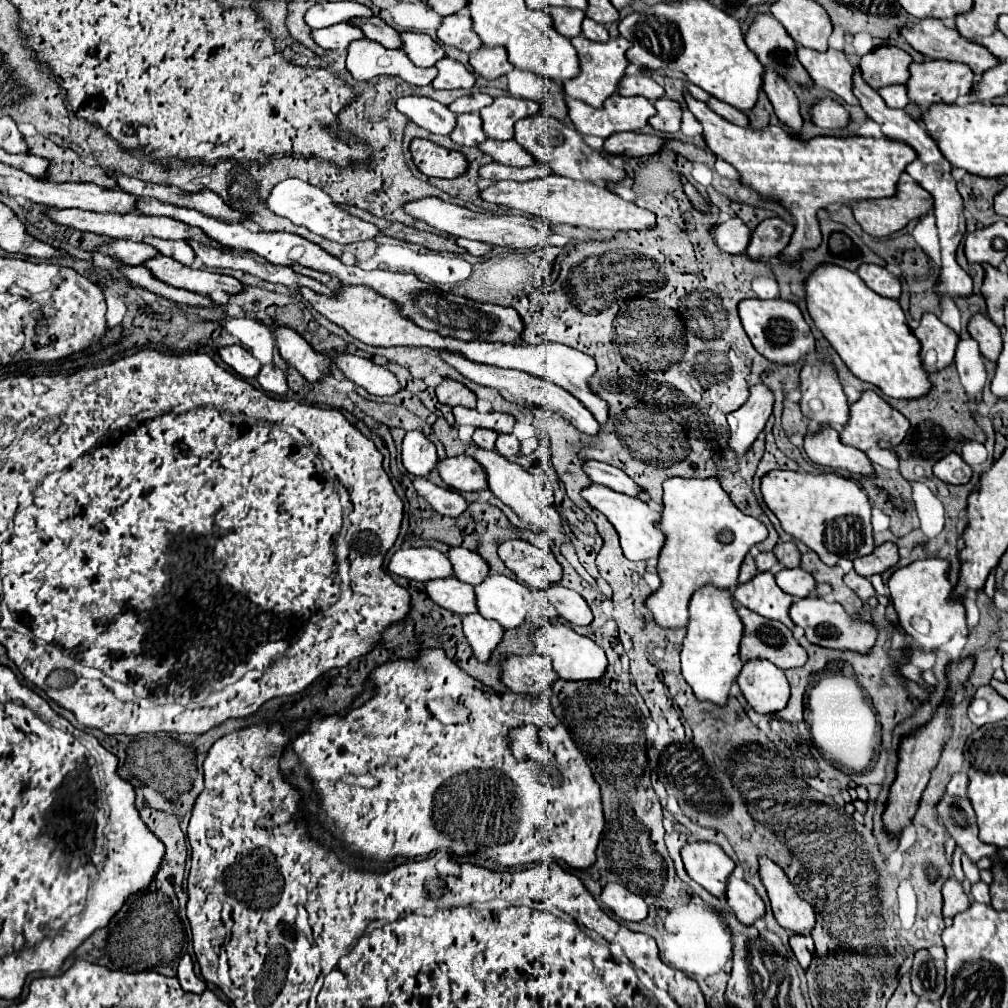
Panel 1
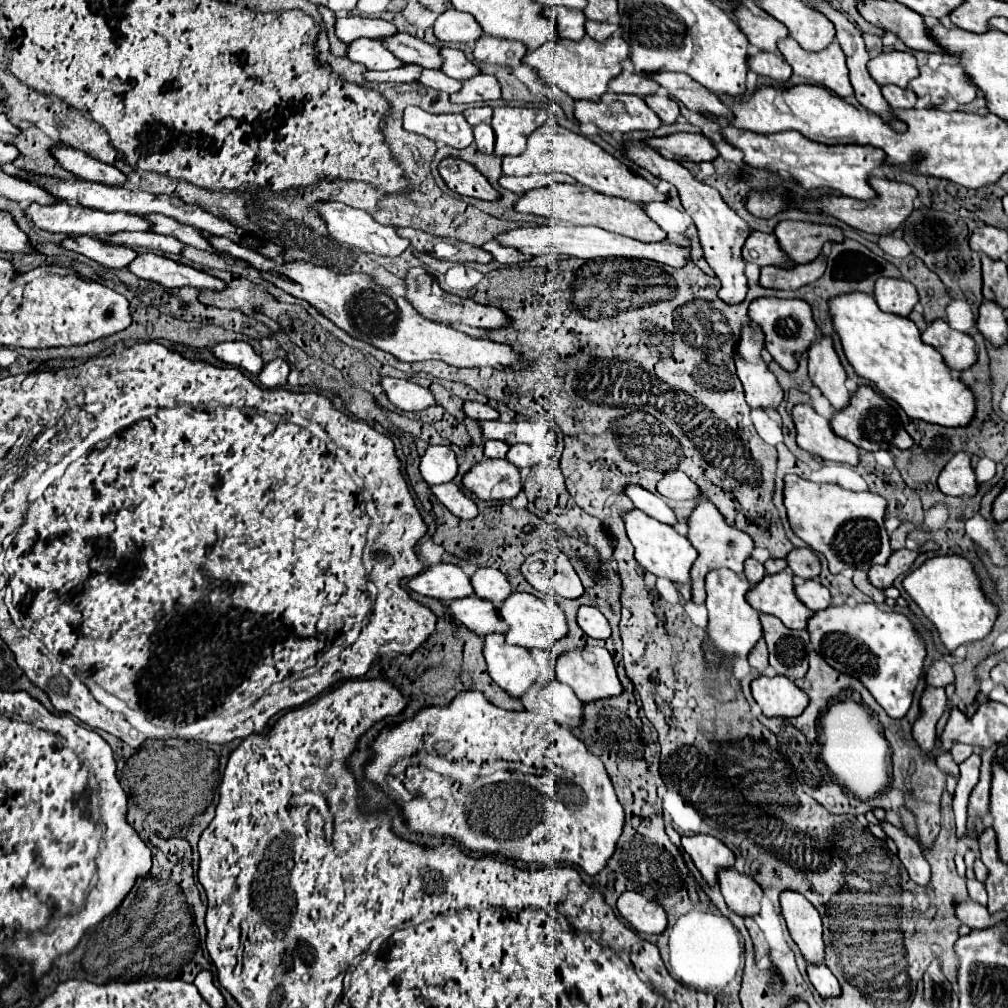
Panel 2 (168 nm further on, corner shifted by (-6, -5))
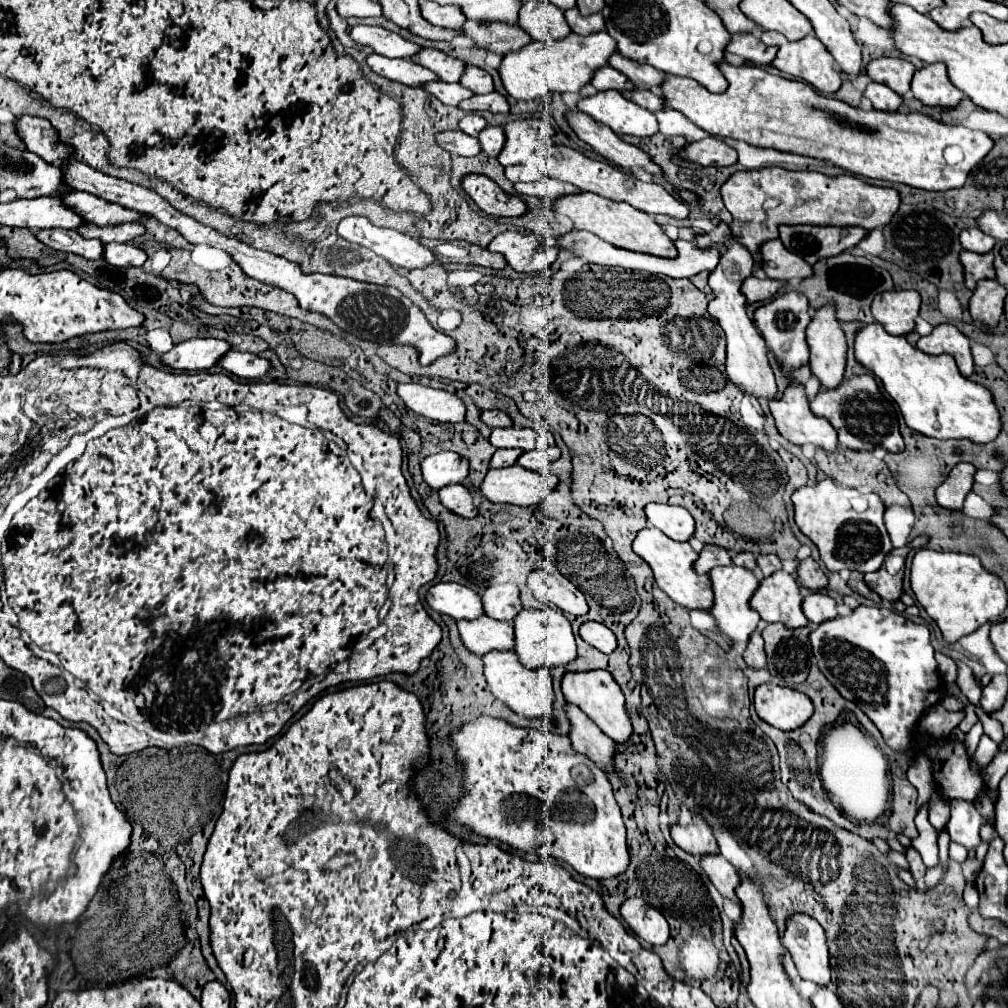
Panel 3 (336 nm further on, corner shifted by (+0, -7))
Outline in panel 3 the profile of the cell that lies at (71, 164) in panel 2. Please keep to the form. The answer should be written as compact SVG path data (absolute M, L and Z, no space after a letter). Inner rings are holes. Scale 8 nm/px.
M23 115L15 121L15 133L21 137L29 151L37 153L47 163L61 165L71 155L71 149L67 149L67 145L57 143L57 131L47 119Z

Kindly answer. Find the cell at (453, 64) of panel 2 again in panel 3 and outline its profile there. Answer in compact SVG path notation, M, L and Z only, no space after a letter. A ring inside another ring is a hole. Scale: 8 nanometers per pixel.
M473 65L467 67L467 77L463 77L463 83L461 83L461 85L465 85L467 89L471 89L471 91L477 93L477 95L495 91L491 75L489 75L487 71L479 69L479 67L473 67Z

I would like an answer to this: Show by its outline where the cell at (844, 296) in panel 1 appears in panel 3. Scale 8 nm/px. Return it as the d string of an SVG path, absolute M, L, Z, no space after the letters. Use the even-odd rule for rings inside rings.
M873 323L857 333L855 359L881 379L913 431L935 439L967 439L977 445L991 443L999 437L1003 423L993 393L965 379L951 355L929 357L911 347L905 337L887 335L879 323Z

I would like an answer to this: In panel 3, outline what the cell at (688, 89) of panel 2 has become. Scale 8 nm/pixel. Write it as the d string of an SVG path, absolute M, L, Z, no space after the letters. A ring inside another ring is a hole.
M617 51L609 57L609 65L615 67L615 69L619 69L619 71L623 71L623 73L625 73L625 75L627 75L627 77L637 85L637 87L651 89L651 91L659 93L659 97L663 97L659 85L661 85L665 73L657 71L655 67L651 69L651 67L645 65L645 63L635 63L635 61L631 61L631 59L619 55Z

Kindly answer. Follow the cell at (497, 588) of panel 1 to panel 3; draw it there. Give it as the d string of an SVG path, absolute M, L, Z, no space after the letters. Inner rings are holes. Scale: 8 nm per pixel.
M551 607L523 609L523 613L515 617L513 629L515 629L515 653L519 655L519 661L527 669L553 669L577 659L577 645L571 631L571 623L557 609Z

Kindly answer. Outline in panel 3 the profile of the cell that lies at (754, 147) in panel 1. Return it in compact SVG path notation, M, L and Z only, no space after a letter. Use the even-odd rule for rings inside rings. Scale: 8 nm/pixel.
M751 275L751 277L747 277L747 279L743 281L741 293L745 295L747 305L751 305L751 303L757 303L757 301L767 301L767 299L771 299L781 285L783 285L783 281L765 279L765 277L759 279L759 277Z

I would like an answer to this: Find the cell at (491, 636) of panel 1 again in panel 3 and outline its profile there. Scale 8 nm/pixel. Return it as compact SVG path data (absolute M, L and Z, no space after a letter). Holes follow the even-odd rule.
M515 651L487 653L487 657L483 657L483 661L485 661L485 677L487 677L491 693L499 701L503 701L511 711L515 711L517 715L523 715L527 719L547 719L553 713L555 691L553 691L551 673L547 669L537 669L537 671L525 669L519 663L519 657Z

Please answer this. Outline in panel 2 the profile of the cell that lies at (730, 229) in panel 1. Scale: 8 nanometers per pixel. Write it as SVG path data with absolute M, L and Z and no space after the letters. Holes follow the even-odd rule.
M751 231L751 235L747 237L745 245L743 245L743 259L755 265L793 265L783 251L779 251L777 239L775 235L767 235L761 231Z

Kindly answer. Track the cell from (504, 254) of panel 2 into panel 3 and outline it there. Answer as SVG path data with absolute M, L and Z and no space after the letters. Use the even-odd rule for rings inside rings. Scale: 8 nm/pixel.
M505 231L499 233L487 247L493 253L503 253L507 263L521 273L541 273L559 255L559 245L555 235L533 239L529 235Z

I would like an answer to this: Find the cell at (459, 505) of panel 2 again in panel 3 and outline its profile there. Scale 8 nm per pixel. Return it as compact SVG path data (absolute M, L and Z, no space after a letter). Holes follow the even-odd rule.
M457 483L457 485L447 485L447 487L439 489L439 499L441 499L441 503L443 503L449 511L453 511L453 513L457 513L457 515L461 515L461 517L473 519L473 517L479 515L479 509L477 509L477 505L473 503L471 491L469 491L465 485L461 485L461 483Z

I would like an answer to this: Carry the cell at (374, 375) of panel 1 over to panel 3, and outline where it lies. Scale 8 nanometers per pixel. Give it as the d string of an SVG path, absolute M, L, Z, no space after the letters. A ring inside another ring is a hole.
M401 383L397 393L405 401L405 405L417 415L423 415L439 423L465 421L465 413L467 413L465 403L455 393L433 389L421 383L405 383L405 385Z

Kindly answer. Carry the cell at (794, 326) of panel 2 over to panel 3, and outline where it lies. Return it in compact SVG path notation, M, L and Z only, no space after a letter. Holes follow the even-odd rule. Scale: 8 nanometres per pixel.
M795 291L783 293L773 301L761 305L755 311L755 325L761 331L767 347L775 353L775 357L783 363L783 373L789 377L795 369L809 363L809 345L805 341L805 327L809 325L809 303L807 297Z

